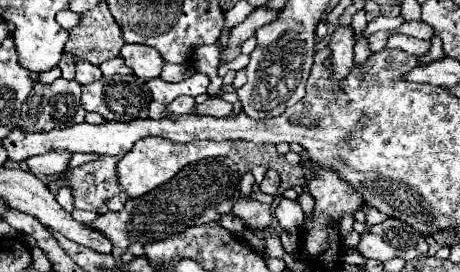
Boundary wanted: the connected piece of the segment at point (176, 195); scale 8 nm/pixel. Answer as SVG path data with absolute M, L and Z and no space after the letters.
M204 159L198 161L186 169L182 169L174 179L168 183L152 189L150 193L128 199L124 203L124 209L118 213L108 211L106 215L98 215L92 223L88 223L92 229L100 231L110 239L114 247L126 249L128 245L140 241L162 241L174 233L184 231L192 225L204 225L210 221L220 221L220 215L216 211L216 203L230 197L230 193L236 193L236 185L240 183L240 175L236 173L236 165L232 159Z

